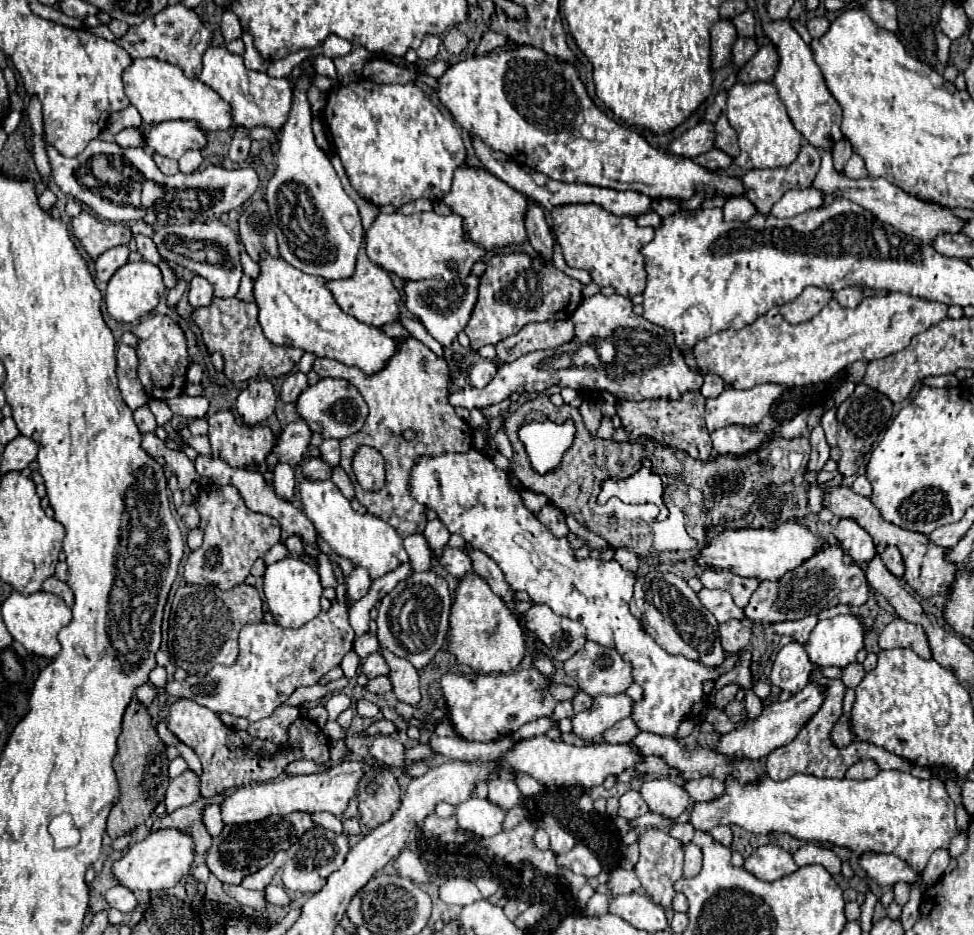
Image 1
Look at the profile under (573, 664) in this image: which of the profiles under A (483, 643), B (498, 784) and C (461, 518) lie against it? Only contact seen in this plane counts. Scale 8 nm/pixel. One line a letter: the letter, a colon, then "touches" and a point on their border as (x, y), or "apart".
A: apart
B: apart
C: touches (618, 654)

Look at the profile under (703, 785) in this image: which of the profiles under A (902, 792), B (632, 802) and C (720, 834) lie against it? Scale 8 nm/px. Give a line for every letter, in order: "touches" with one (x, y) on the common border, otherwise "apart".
A: touches (715, 798)
B: apart
C: apart

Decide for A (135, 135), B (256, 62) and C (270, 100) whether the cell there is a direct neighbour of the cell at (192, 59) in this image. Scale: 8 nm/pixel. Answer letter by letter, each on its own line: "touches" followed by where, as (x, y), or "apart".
A: apart
B: apart
C: touches (201, 61)

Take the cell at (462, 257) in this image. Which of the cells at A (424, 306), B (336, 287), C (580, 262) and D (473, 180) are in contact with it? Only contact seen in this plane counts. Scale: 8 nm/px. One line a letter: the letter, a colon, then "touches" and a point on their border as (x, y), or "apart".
A: touches (438, 279)
B: touches (372, 261)
C: apart
D: touches (463, 232)

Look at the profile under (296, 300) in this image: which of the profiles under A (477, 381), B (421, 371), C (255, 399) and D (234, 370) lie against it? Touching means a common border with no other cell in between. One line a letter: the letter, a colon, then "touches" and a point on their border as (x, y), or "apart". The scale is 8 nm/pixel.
A: apart
B: touches (358, 367)
C: apart
D: touches (268, 338)

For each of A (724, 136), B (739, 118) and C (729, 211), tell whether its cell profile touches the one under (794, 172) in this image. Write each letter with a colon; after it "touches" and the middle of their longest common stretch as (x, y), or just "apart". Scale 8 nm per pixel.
A: apart
B: touches (779, 166)
C: touches (750, 202)

